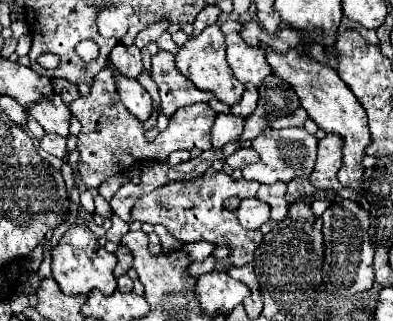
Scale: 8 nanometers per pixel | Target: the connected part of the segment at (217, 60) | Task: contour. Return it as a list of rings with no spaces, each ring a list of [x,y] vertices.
[[[210,26],[204,30],[204,34],[200,34],[198,38],[190,38],[176,54],[176,68],[190,78],[200,90],[208,90],[214,92],[214,96],[226,104],[226,106],[234,106],[240,102],[242,92],[244,92],[244,84],[240,80],[234,78],[232,68],[226,60],[226,42],[224,42],[224,34],[220,30],[220,26]]]

